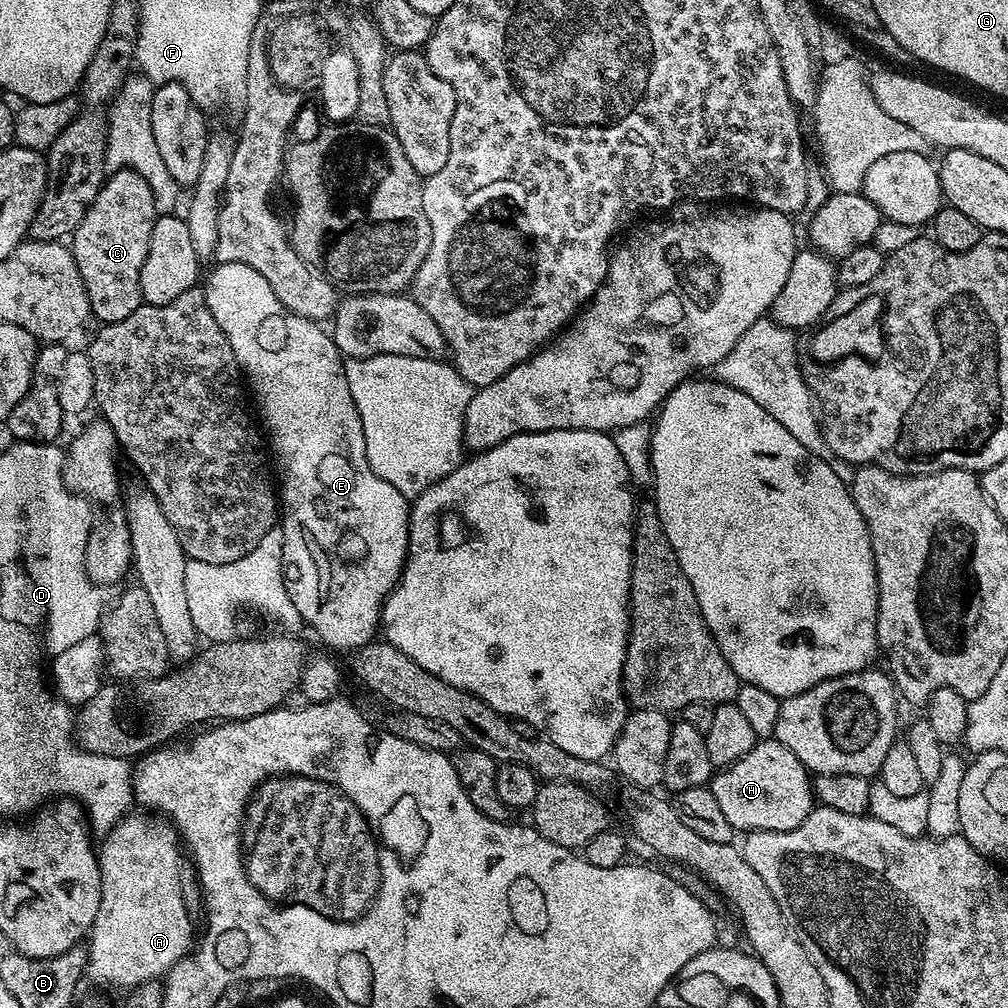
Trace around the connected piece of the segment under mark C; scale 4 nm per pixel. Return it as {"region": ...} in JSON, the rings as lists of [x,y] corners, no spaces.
{"region":[[[122,168],[113,171],[105,179],[104,185],[98,190],[98,198],[94,198],[90,210],[86,210],[86,218],[78,222],[75,232],[72,233],[72,257],[78,266],[78,274],[82,274],[82,282],[86,286],[86,294],[92,307],[92,316],[100,319],[101,325],[122,322],[130,318],[134,310],[140,308],[142,262],[146,262],[146,254],[150,250],[150,234],[154,230],[157,215],[156,199],[148,183],[136,172]]]}

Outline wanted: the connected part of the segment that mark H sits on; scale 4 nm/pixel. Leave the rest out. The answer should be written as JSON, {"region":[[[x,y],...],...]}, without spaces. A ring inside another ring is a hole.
{"region":[[[774,738],[757,739],[750,754],[742,754],[738,762],[719,769],[710,781],[710,787],[714,798],[726,822],[737,833],[747,834],[753,830],[794,830],[794,826],[802,826],[814,807],[814,780],[808,767],[798,758],[798,754],[786,750],[782,742]]]}

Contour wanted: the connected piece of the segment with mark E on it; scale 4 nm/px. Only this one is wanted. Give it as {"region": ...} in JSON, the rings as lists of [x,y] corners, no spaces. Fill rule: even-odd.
{"region":[[[242,262],[217,263],[216,269],[203,281],[204,297],[206,304],[210,306],[210,312],[222,326],[222,334],[230,342],[230,350],[234,350],[236,363],[240,365],[245,383],[249,391],[256,396],[260,403],[259,419],[264,419],[263,427],[266,429],[266,440],[270,445],[270,452],[274,461],[276,474],[278,477],[278,488],[280,491],[280,510],[282,516],[282,527],[284,530],[284,545],[282,546],[282,562],[284,563],[284,585],[286,590],[292,594],[292,601],[298,610],[301,618],[306,618],[306,624],[313,628],[324,640],[344,640],[348,650],[360,648],[363,644],[373,643],[375,634],[378,632],[378,625],[382,620],[382,609],[385,600],[388,599],[389,592],[396,587],[400,581],[400,573],[404,570],[404,558],[408,555],[408,518],[410,515],[409,497],[403,496],[390,482],[382,482],[374,470],[370,470],[368,459],[366,458],[366,438],[364,437],[364,427],[362,418],[354,406],[354,398],[350,394],[350,386],[346,382],[344,373],[345,357],[336,346],[335,340],[327,331],[324,332],[319,323],[314,320],[307,320],[298,314],[294,314],[282,302],[278,302],[278,294],[270,290],[270,282],[254,270],[254,266],[246,266]]]}

